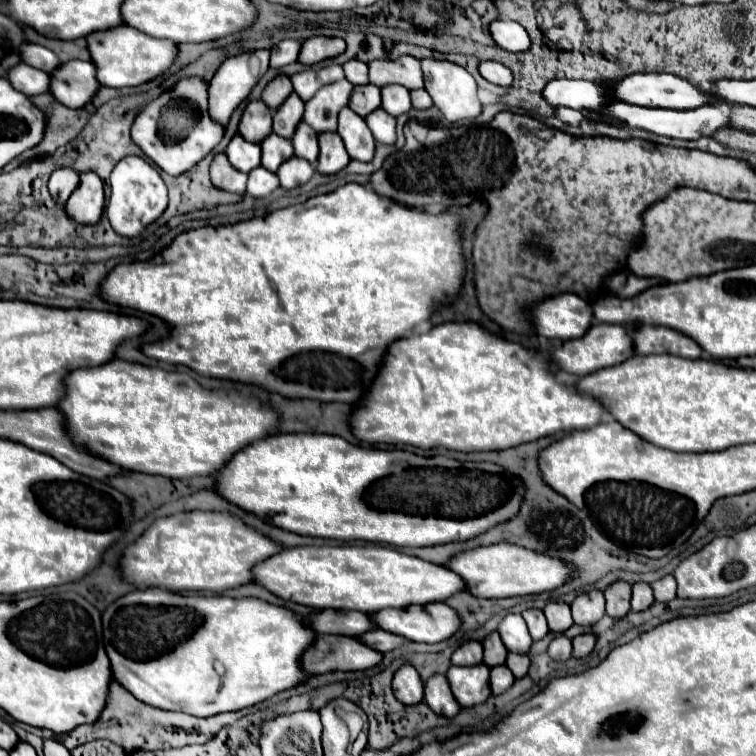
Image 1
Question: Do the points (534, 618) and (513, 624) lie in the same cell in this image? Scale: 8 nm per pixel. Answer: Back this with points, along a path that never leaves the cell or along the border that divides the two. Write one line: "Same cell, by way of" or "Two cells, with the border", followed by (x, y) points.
Two cells, with the border (522, 614), (523, 619), (525, 619), (525, 623), (527, 624), (529, 633), (531, 634), (531, 637), (533, 638), (534, 642)

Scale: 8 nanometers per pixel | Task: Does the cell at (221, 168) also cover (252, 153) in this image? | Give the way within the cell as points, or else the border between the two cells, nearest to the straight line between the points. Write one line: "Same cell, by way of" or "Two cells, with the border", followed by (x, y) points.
Two cells, with the border (225, 152), (225, 155), (227, 155), (228, 160), (235, 169), (238, 169), (241, 173), (248, 174)

